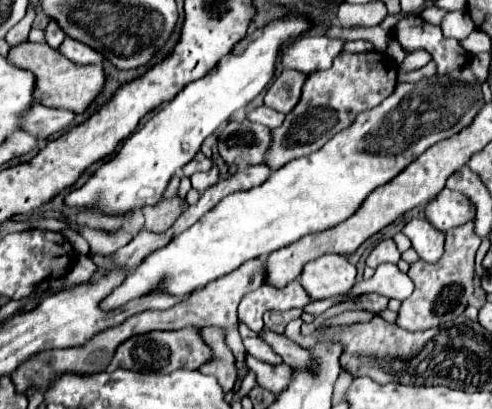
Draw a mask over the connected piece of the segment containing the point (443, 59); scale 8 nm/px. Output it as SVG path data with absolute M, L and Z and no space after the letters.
M406 17L394 27L394 37L400 41L406 53L414 49L424 49L432 55L438 75L446 71L460 69L468 61L468 53L460 47L456 39L446 39L438 25L430 25L420 17Z

